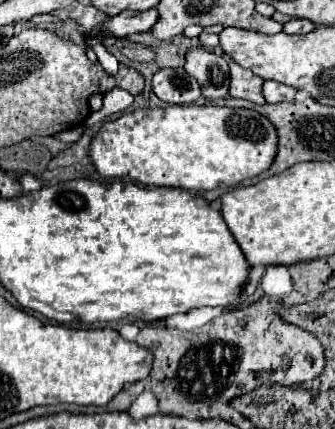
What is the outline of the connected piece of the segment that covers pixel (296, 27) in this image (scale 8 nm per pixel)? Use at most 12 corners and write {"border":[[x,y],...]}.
{"border":[[288,20],[286,34],[308,34],[314,24],[308,20]]}

